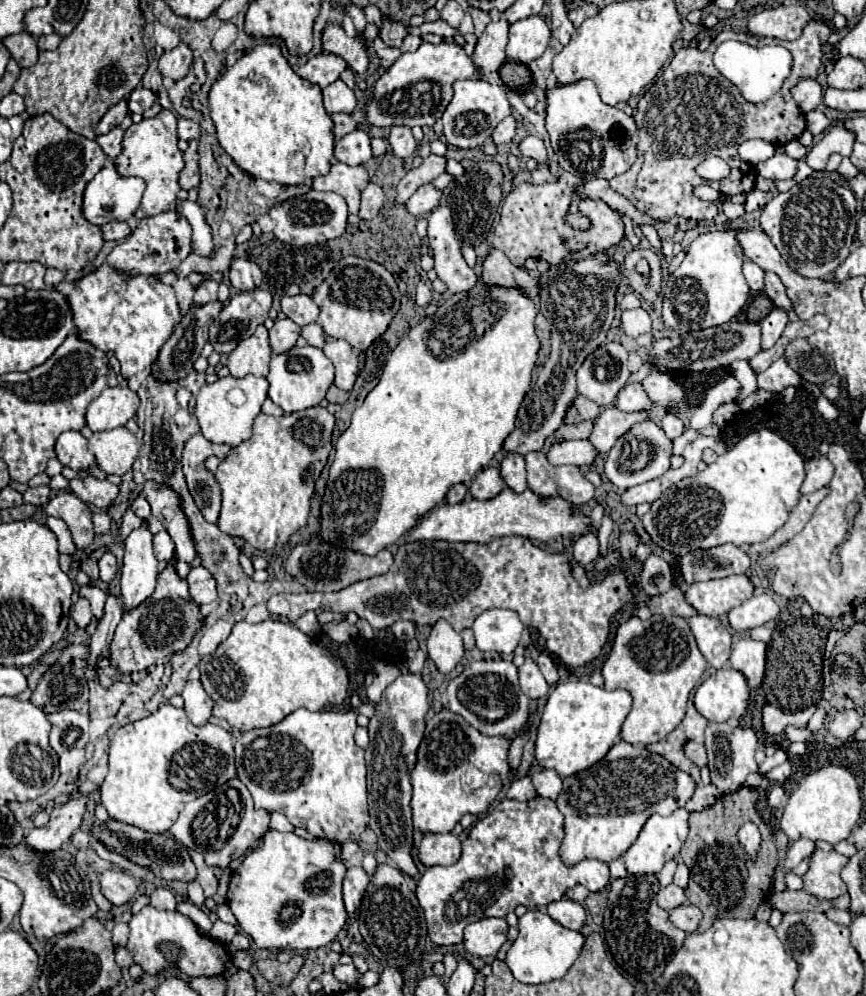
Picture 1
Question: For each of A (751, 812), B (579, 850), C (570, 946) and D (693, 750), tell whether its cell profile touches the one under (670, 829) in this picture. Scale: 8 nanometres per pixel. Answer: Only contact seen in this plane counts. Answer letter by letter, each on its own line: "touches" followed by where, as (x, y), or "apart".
A: touches (687, 834)
B: touches (646, 821)
C: apart
D: apart

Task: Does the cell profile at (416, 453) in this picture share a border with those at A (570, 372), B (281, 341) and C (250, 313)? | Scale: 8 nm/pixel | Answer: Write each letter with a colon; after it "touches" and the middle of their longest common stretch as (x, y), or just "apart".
A: touches (516, 416)
B: apart
C: apart

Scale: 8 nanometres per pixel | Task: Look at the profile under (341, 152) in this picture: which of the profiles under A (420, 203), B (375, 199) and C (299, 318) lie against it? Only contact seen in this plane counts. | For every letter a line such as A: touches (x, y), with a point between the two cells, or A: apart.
A: apart
B: apart
C: apart

